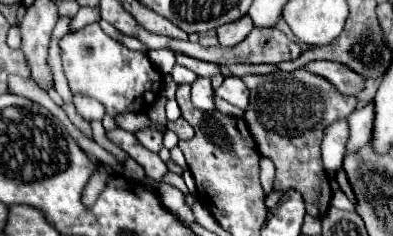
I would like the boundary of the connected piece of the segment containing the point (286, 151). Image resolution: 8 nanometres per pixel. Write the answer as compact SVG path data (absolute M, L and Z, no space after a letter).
M302 68L294 72L280 70L266 76L244 76L242 80L250 90L250 104L244 110L244 120L250 132L254 132L262 156L270 158L276 166L274 191L298 190L304 198L306 212L322 218L330 208L332 188L322 166L320 142L328 124L354 112L356 98L340 94L328 80Z

